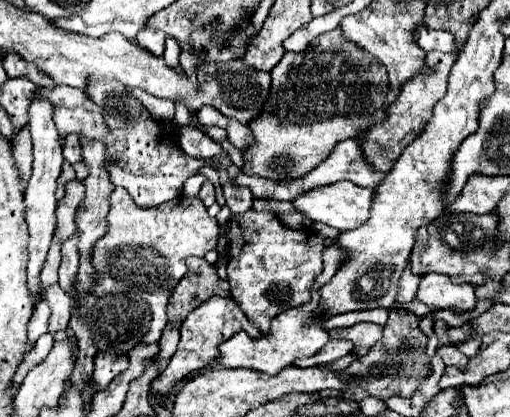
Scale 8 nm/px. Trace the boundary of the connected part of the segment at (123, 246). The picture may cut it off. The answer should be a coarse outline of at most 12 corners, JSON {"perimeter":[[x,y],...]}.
{"perimeter":[[111,195],[95,243],[93,295],[137,291],[167,325],[187,257],[217,249],[219,223],[199,197],[137,207]]}

